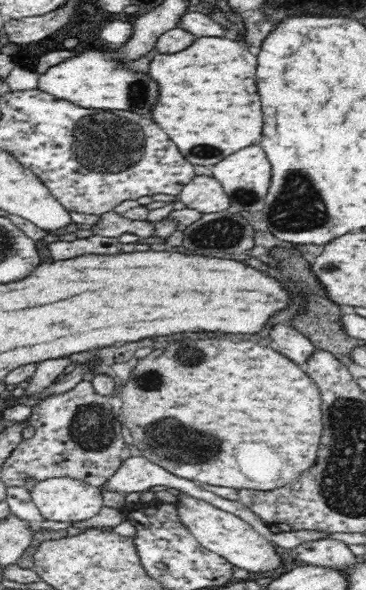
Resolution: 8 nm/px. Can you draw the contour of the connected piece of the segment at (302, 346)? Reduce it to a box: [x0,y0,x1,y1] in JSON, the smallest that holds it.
[270,326,316,364]

